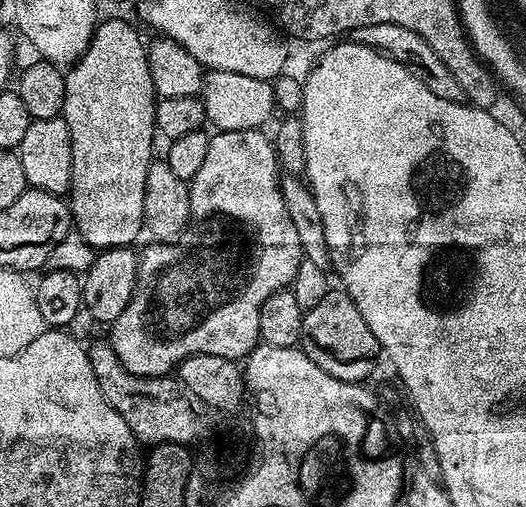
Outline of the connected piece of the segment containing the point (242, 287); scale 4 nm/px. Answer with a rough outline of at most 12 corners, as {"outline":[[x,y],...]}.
{"outline":[[211,134],[110,323],[142,378],[246,359],[304,256],[275,143]]}

